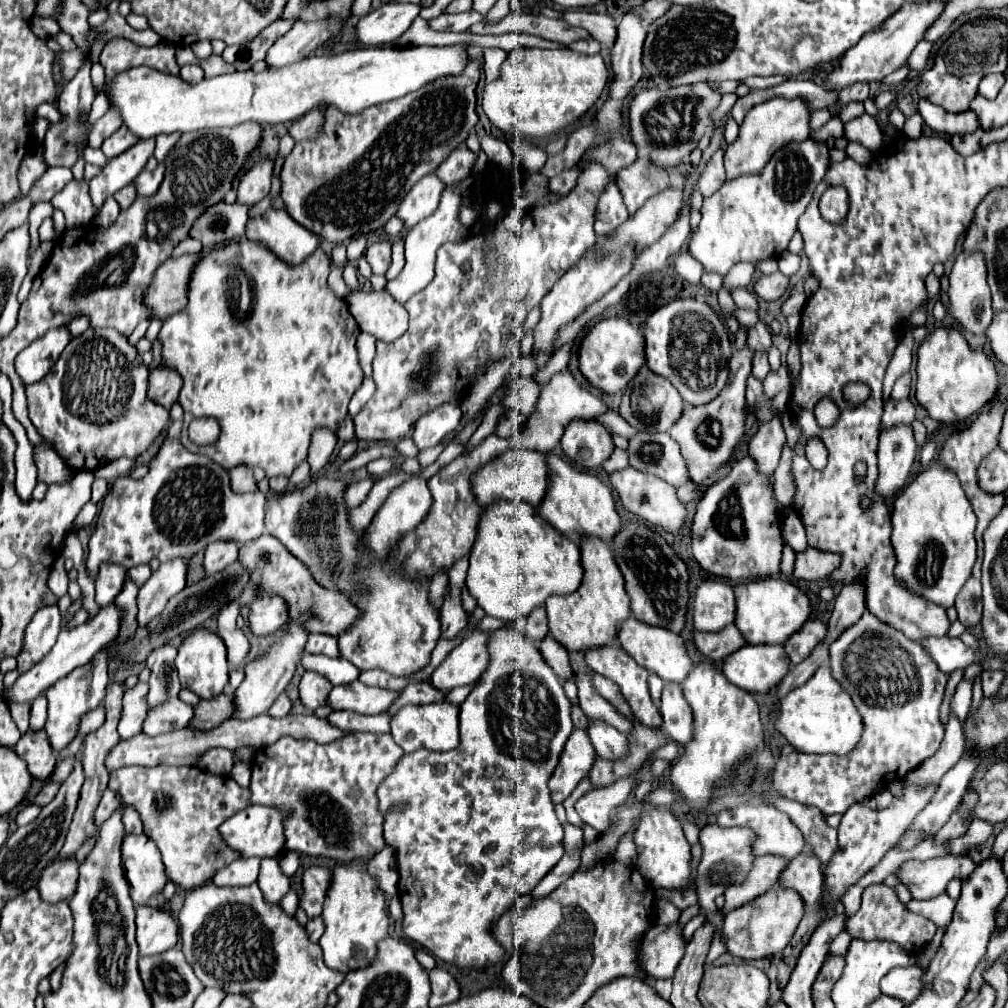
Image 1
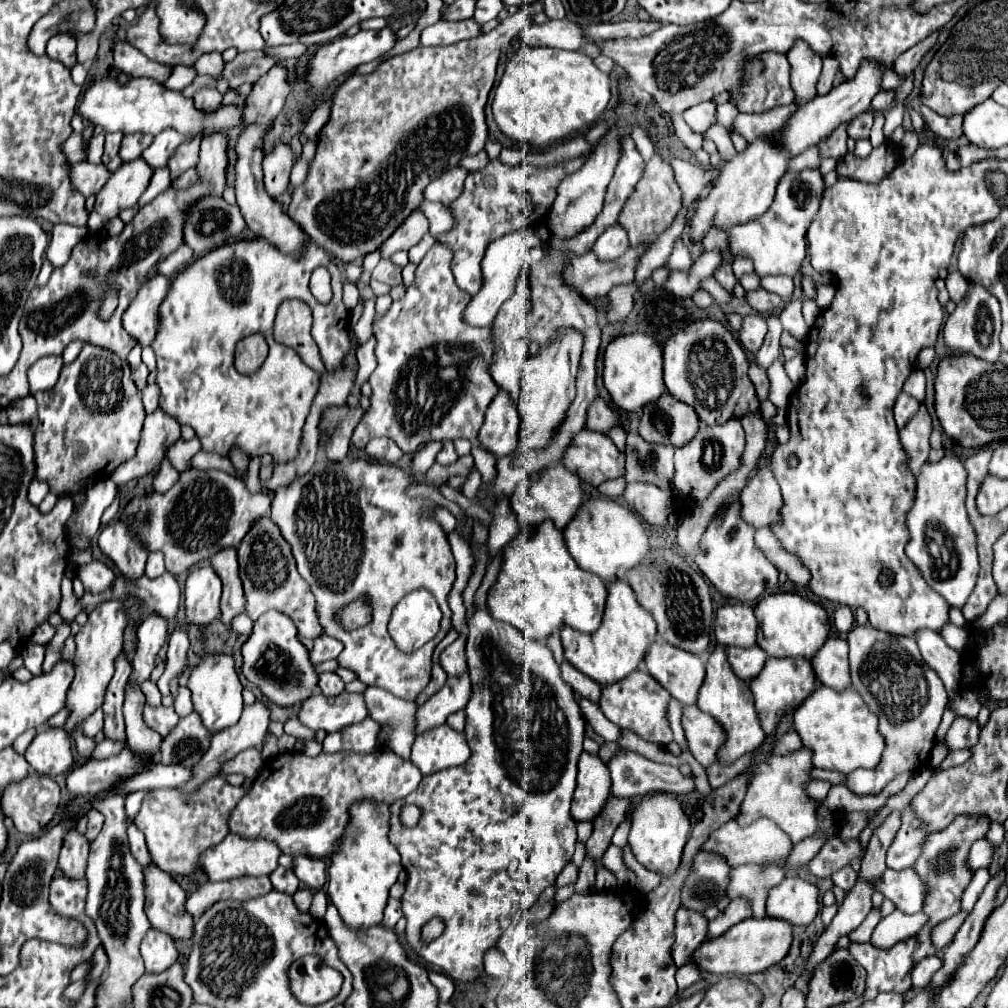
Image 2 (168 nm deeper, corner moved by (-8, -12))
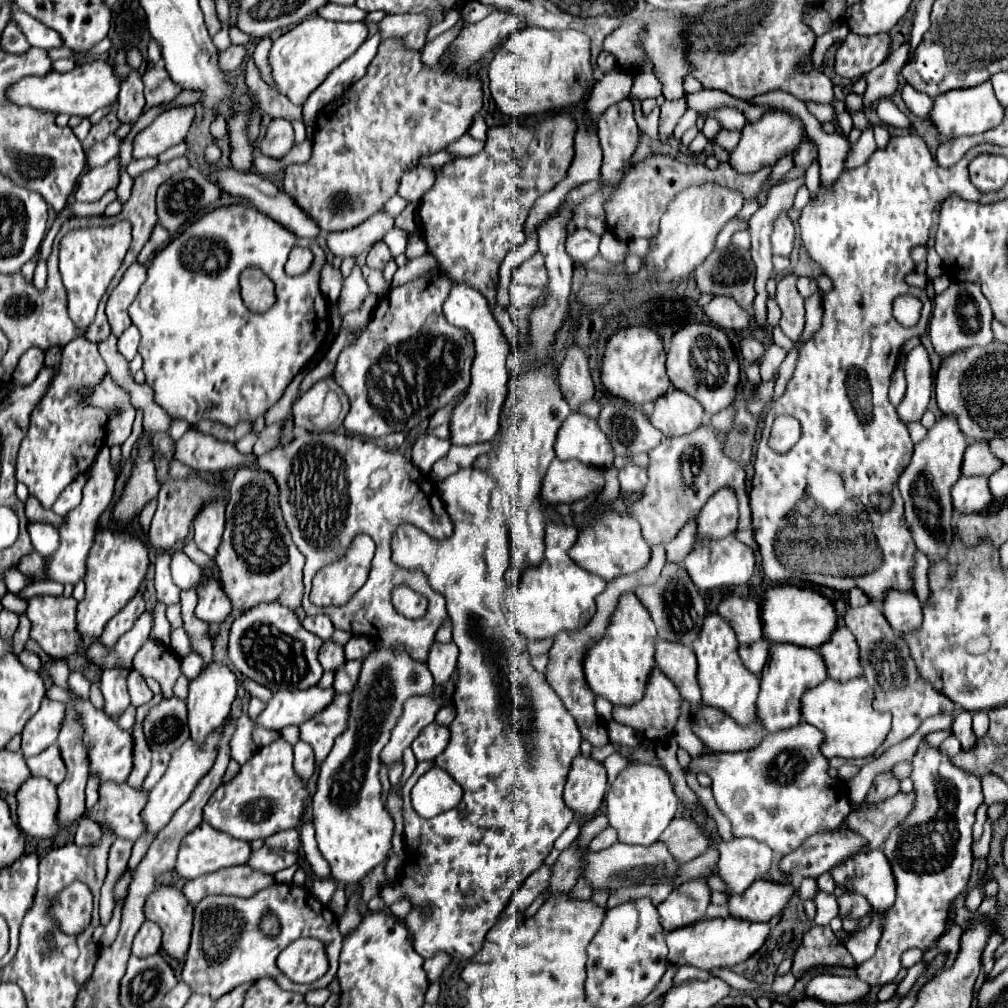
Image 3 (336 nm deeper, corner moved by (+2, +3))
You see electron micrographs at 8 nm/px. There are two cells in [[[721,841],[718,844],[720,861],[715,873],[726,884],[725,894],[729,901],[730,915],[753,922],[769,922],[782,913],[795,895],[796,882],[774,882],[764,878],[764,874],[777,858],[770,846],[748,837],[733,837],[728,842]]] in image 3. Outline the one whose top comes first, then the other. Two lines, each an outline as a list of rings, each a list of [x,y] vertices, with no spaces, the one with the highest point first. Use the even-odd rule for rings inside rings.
[[[733,837],[732,840],[724,842],[721,840],[718,844],[718,850],[720,852],[720,861],[716,869],[716,875],[718,875],[726,887],[727,897],[742,894],[753,884],[758,878],[764,877],[766,871],[771,867],[771,864],[776,860],[777,856],[775,852],[763,842],[758,842],[754,838],[748,837]]]
[[[758,878],[742,894],[728,898],[730,915],[753,922],[769,922],[793,899],[796,882],[774,882]]]

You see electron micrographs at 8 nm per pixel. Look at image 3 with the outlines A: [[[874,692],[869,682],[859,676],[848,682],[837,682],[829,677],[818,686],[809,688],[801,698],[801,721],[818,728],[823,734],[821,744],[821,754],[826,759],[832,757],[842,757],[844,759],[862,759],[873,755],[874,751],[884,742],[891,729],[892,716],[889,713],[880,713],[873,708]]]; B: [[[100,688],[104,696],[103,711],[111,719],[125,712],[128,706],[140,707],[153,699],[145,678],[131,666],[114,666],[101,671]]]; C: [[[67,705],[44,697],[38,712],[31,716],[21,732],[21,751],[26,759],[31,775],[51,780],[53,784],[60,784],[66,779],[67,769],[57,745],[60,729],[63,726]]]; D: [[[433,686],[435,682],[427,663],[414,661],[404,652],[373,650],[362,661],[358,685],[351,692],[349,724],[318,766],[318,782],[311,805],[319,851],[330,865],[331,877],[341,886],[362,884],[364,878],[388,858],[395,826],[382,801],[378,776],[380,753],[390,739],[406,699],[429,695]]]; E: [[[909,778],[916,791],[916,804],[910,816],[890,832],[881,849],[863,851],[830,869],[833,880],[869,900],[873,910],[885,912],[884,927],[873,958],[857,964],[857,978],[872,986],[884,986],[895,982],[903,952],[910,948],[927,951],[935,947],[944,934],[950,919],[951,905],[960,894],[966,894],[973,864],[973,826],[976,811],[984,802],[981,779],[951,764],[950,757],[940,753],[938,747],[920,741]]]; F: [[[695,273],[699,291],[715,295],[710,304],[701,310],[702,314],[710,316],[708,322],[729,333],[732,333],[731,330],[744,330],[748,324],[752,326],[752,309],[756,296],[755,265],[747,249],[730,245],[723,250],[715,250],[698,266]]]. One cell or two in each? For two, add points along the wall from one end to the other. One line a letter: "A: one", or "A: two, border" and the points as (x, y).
A: one
B: two, border (131, 668), (126, 675), (126, 692), (131, 705)
C: two, border (56, 743), (52, 743), (40, 753), (31, 755), (26, 759)
D: one
E: two, border (882, 848), (893, 871), (895, 888), (893, 904), (885, 913)
F: two, border (715, 296), (720, 294), (731, 295), (742, 307), (751, 311)

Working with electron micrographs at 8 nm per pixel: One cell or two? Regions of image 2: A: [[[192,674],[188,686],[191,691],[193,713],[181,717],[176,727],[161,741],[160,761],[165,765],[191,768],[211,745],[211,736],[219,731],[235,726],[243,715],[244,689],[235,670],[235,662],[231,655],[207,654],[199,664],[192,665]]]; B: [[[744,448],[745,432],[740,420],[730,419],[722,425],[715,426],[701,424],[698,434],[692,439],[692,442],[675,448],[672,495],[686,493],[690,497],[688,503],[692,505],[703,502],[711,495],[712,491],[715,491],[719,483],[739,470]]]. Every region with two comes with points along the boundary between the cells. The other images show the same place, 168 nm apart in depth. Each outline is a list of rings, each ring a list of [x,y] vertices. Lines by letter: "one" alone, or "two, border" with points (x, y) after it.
A: two, border (193, 712), (199, 716), (198, 718), (204, 728), (211, 735)
B: one

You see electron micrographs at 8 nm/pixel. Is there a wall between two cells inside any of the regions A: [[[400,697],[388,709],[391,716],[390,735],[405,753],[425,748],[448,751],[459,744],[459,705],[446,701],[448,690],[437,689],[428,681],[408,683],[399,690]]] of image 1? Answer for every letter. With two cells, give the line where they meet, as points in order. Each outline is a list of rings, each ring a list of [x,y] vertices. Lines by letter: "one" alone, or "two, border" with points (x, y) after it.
A: two, border (445, 700), (422, 704), (408, 702), (402, 704), (393, 713), (393, 716)

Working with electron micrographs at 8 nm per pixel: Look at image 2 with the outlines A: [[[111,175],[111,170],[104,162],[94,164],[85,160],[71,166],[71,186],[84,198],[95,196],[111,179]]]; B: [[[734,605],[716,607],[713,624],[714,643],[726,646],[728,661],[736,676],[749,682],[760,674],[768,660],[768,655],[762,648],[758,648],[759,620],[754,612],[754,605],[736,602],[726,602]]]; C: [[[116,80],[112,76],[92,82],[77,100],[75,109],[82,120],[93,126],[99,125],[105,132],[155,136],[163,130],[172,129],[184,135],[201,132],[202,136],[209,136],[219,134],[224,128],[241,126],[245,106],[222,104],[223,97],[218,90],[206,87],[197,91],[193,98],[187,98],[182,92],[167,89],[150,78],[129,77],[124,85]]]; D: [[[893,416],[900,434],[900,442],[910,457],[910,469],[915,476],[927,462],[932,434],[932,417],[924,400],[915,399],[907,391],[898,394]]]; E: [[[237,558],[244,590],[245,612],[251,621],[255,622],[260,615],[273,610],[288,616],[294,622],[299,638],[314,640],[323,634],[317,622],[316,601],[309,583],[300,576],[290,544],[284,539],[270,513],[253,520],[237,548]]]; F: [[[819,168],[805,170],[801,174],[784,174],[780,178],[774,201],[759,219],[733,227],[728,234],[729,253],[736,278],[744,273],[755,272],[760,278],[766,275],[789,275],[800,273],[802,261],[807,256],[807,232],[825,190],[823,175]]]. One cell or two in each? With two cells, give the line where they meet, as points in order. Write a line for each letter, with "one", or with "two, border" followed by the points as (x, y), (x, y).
A: one
B: two, border (756, 644), (748, 647), (726, 646)
C: two, border (193, 98), (193, 105), (204, 112), (214, 111), (221, 103)
D: two, border (919, 402), (914, 414), (899, 430)
E: one
F: two, border (733, 259), (739, 253), (747, 256), (751, 260), (755, 271)

